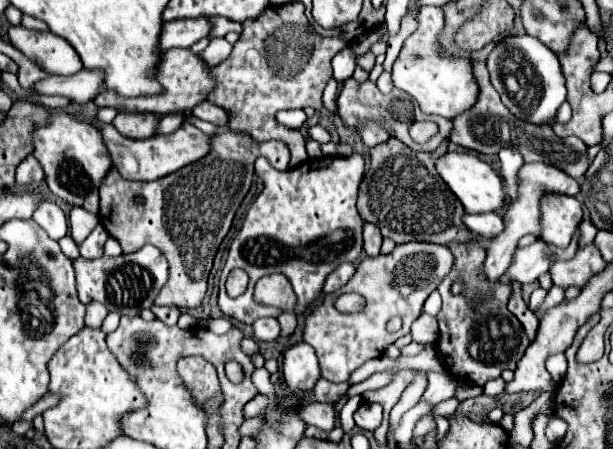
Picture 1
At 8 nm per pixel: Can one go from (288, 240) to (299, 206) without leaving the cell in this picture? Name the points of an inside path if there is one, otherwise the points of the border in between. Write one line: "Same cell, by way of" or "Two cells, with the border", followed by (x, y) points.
Same cell, by way of (296, 223)

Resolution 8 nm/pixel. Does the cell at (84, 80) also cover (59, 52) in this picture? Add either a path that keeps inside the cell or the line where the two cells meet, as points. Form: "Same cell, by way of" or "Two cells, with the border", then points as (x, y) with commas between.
Two cells, with the border (48, 74), (67, 76), (78, 73), (83, 68)

